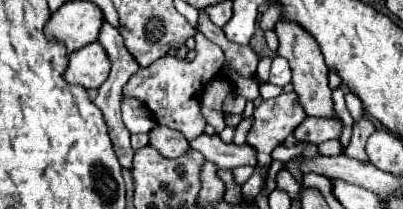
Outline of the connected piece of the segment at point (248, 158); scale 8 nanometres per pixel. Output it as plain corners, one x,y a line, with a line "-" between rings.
201,135
189,143
193,149
201,151
213,165
219,169
233,169
239,165
257,165
257,149
249,147
247,143
223,143
219,135

